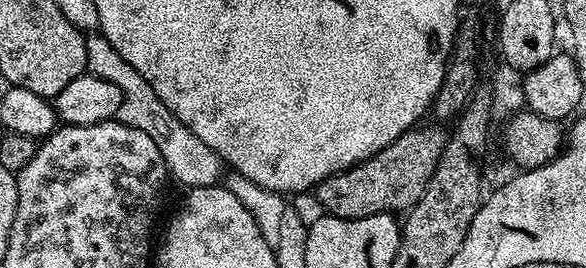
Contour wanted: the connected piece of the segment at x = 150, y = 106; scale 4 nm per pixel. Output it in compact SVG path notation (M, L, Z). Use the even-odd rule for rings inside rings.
M88 32L86 39L87 73L116 84L123 93L117 120L145 131L145 135L149 135L149 139L157 143L157 151L161 151L165 159L168 174L174 180L176 177L181 184L187 185L188 190L216 184L225 172L225 165L215 154L213 147L205 147L205 143L201 143L201 139L197 139L197 135L193 135L193 131L189 131L189 127L185 127L185 123L181 123L181 119L177 119L177 115L173 115L173 111L169 111L169 107L165 107L165 103L157 99L157 91L153 91L147 80L133 66L125 63L121 55L117 55L109 39L105 39L102 33Z

